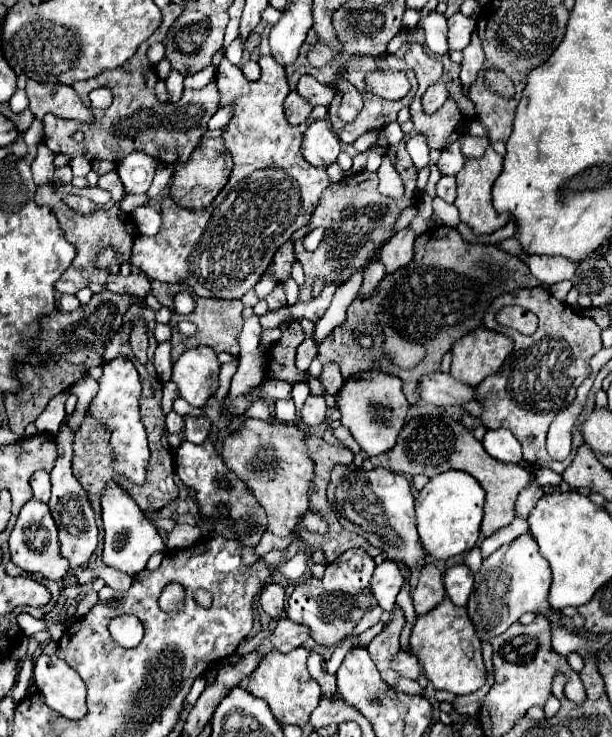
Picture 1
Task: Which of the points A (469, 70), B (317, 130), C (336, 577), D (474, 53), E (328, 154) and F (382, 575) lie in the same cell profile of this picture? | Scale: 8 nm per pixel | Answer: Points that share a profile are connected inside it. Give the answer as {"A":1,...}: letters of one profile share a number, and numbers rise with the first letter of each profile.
{"A":1,"B":2,"C":3,"D":1,"E":2,"F":4}

